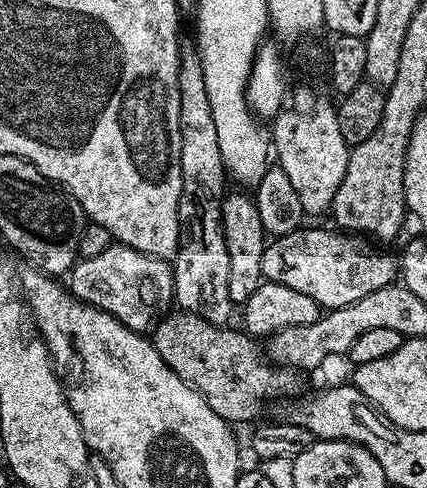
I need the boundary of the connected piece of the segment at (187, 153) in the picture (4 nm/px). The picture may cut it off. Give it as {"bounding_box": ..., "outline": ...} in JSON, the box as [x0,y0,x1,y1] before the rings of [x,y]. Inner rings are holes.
{"bounding_box":[173,41,233,325],"outline":[[[183,41],[179,44],[179,88],[181,89],[181,121],[179,122],[179,128],[181,129],[181,197],[179,198],[179,251],[175,254],[173,260],[173,270],[175,273],[174,302],[177,304],[178,310],[193,313],[209,323],[227,325],[232,322],[230,319],[233,304],[229,297],[229,249],[225,249],[221,209],[223,208],[223,196],[225,194],[225,188],[223,188],[223,186],[225,186],[226,183],[229,183],[229,176],[223,165],[221,145],[217,145],[217,125],[213,125],[213,109],[209,109],[209,93],[205,93],[205,73],[203,72],[203,62],[199,56],[198,46],[196,46],[194,42],[187,43],[187,41]]]}

